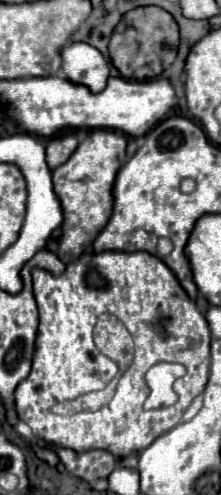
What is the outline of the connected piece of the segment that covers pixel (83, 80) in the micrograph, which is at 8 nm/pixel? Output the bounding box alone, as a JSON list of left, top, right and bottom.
[61,42,109,92]

